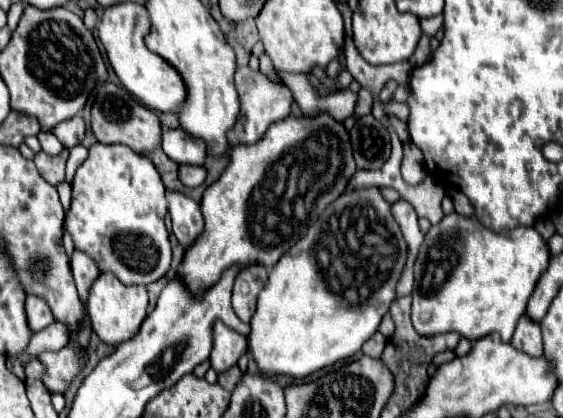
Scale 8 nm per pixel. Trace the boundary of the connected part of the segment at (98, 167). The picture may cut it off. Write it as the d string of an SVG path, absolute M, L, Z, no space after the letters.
M93 144L89 148L89 158L75 172L71 186L73 200L71 210L65 216L65 226L73 236L75 248L87 252L97 262L101 272L113 272L125 284L151 284L167 274L171 264L171 244L163 222L167 214L165 186L157 168L147 156L133 152L123 144Z

